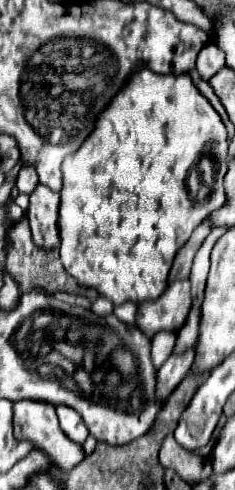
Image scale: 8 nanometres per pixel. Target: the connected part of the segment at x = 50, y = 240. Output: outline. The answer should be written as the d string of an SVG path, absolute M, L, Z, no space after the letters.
M38 184L36 190L30 194L30 206L26 210L26 216L30 220L33 241L38 246L59 247L59 230L56 230L58 202L60 196L42 184Z

